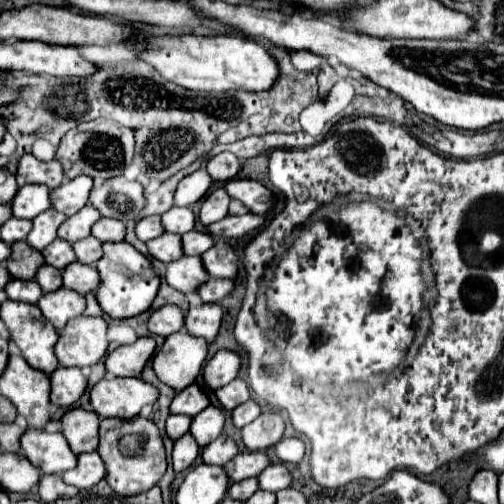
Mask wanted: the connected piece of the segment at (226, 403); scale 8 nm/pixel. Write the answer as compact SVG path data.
M238 378L232 380L230 384L226 384L224 388L218 388L214 394L216 394L218 402L222 404L222 408L226 408L226 410L234 410L234 406L238 406L250 398L248 384Z

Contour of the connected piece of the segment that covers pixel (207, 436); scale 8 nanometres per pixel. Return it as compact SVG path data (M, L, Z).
M208 406L208 408L204 408L200 414L196 414L192 418L190 434L194 436L194 440L198 442L198 446L204 448L214 438L220 436L222 428L224 428L224 412L222 412L222 408Z

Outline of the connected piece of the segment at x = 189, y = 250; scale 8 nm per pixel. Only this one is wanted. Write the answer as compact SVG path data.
M190 230L190 232L182 234L182 250L186 256L200 256L202 252L206 252L210 248L210 244L214 244L214 240L206 232Z

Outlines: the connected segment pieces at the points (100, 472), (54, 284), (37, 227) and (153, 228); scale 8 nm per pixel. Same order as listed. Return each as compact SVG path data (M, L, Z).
M90 452L90 454L78 454L78 464L76 468L72 470L66 470L62 472L62 480L66 484L72 484L76 488L90 488L94 484L98 484L98 480L104 478L104 466L102 466L102 460L98 458L96 452Z
M44 264L44 266L38 268L34 280L40 284L40 288L44 292L54 292L54 290L58 290L62 286L62 272L58 268L54 268L54 266Z
M48 208L44 210L42 214L38 214L34 220L32 220L32 230L30 234L26 236L26 242L36 248L36 250L42 250L46 248L52 240L56 240L56 230L58 226L64 222L64 214L56 212L54 208Z
M144 216L142 220L136 222L136 236L142 240L142 242L148 242L160 234L164 234L162 230L162 224L160 224L160 216Z

